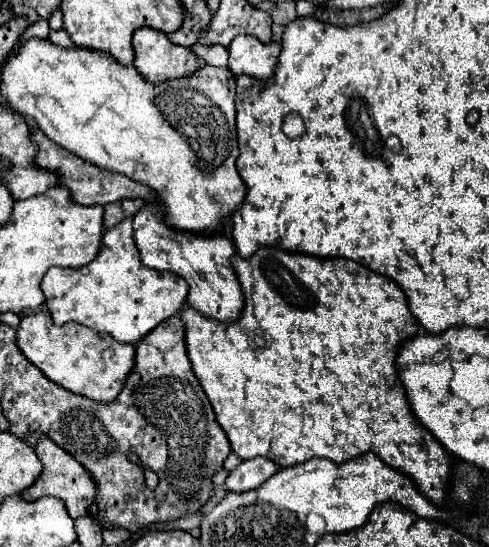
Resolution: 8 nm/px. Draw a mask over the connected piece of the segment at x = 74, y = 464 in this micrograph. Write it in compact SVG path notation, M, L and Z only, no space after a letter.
M41 437L41 441L35 447L35 453L43 461L43 473L37 479L37 483L33 483L29 489L25 489L21 493L21 497L25 497L27 501L35 501L41 497L57 497L65 503L65 507L73 519L87 515L89 505L93 503L93 499L97 495L97 483L87 473L87 469L73 455L69 455L67 451L57 447L49 437Z

